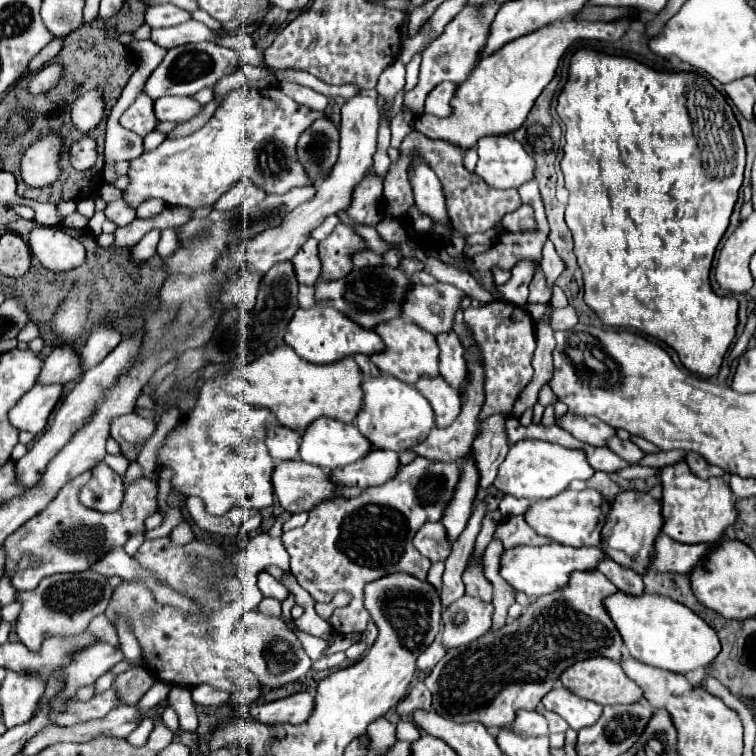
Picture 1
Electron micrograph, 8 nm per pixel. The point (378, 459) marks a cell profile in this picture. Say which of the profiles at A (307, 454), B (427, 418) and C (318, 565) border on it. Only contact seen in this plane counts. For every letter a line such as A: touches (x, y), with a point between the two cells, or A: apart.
A: touches (353, 462)
B: touches (387, 449)
C: touches (386, 481)

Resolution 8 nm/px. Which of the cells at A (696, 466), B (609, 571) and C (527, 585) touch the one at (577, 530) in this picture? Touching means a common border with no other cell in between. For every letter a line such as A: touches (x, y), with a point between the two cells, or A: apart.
A: apart
B: apart
C: touches (575, 546)

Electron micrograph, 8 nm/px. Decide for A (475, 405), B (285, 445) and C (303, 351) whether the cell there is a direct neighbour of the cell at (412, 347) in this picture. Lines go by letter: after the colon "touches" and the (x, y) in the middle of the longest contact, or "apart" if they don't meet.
A: apart
B: apart
C: touches (382, 340)

